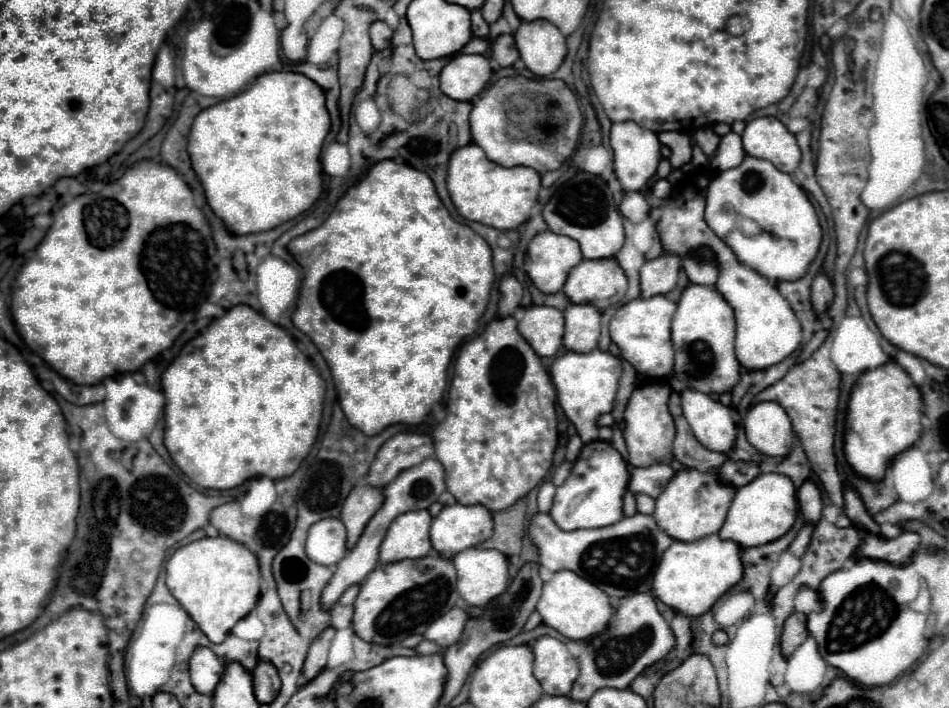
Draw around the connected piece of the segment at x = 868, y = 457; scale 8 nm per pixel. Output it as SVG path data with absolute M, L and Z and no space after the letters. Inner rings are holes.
M889 361L865 371L851 389L845 419L845 457L853 471L869 481L881 481L889 463L921 437L921 393L911 377Z

